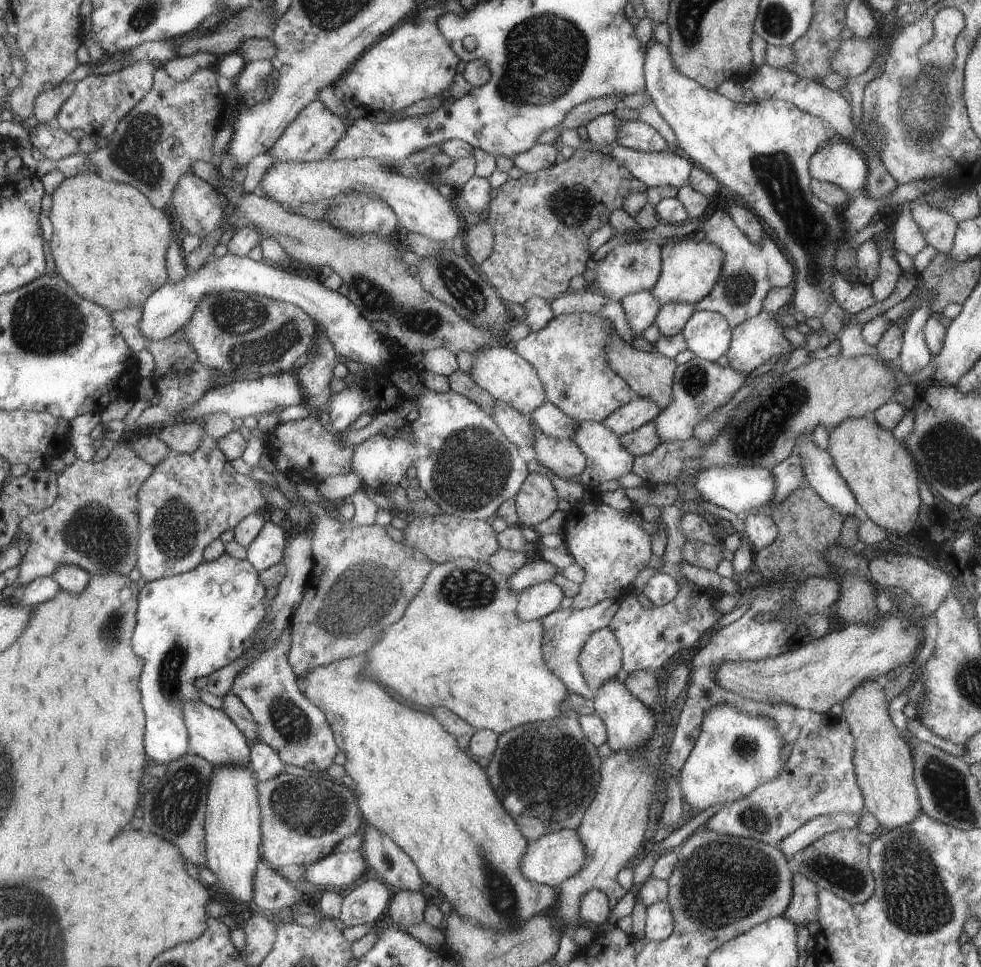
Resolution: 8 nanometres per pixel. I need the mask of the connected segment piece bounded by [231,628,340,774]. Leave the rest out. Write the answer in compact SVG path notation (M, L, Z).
M286 628L273 648L264 650L238 672L231 692L250 710L258 728L258 741L274 748L284 764L305 768L313 774L325 774L330 764L335 764L340 746L325 712L301 692L300 678L288 658L293 644L291 632Z

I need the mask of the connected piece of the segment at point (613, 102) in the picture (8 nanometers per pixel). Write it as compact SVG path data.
M614 96L614 98L598 98L590 100L584 104L575 107L573 111L558 124L556 128L558 133L562 130L576 129L582 131L594 118L613 112L619 105L622 105L623 96Z

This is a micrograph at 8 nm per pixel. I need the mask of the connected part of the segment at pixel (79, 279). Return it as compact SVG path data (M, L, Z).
M91 171L80 172L72 178L64 178L64 182L56 186L49 218L54 230L50 244L55 264L53 270L85 300L93 301L113 314L134 306L140 308L158 288L166 285L166 252L172 242L172 222L164 210L156 210L140 189L105 180Z

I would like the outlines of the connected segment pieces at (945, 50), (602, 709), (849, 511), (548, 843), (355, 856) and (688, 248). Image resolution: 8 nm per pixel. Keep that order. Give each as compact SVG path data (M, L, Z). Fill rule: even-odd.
M947 7L942 11L939 11L937 16L934 16L933 29L936 34L933 36L933 41L926 43L921 49L922 63L929 64L929 66L940 66L940 68L946 68L946 70L950 70L950 68L952 68L952 62L954 62L954 58L956 58L956 52L954 48L955 39L964 28L965 20L962 12L959 12L953 7Z
M610 680L597 690L596 696L591 702L597 705L597 715L604 722L607 730L606 744L612 752L638 752L646 748L646 744L652 740L654 732L654 714L646 708L644 702L637 700L621 681Z
M801 436L797 440L796 451L802 458L805 478L811 487L826 504L838 510L845 518L859 516L860 506L856 494L849 488L830 454L818 448L809 436Z
M563 829L546 834L540 840L530 840L528 851L521 861L522 873L534 883L549 885L557 890L570 876L578 875L585 867L586 860L589 860L589 854L580 839L576 829Z
M361 849L350 852L333 852L329 856L306 866L304 878L312 885L318 886L340 886L346 888L358 876L368 874L368 862L362 856Z
M690 237L668 239L662 246L662 274L651 291L661 306L668 302L697 304L710 295L722 276L725 254L716 244L709 241L692 240Z

